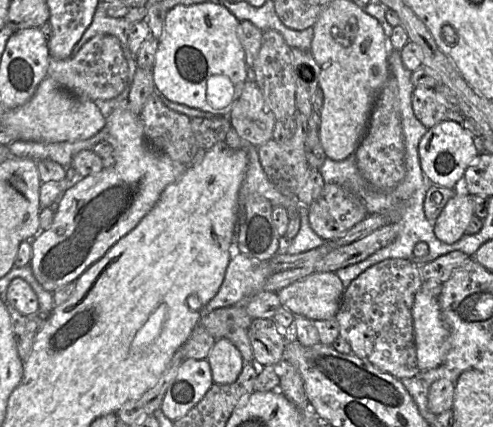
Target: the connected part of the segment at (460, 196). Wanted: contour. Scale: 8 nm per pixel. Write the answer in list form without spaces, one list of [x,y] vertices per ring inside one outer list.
[[[464,176],[454,189],[457,194],[445,205],[437,219],[433,222],[436,237],[447,244],[458,241],[466,234],[466,229],[474,215],[474,203],[465,187]]]

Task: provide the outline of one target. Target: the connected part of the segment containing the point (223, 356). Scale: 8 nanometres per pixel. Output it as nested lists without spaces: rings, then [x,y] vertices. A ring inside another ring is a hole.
[[[227,338],[216,340],[207,360],[211,366],[213,382],[216,384],[234,383],[245,364],[238,348]]]

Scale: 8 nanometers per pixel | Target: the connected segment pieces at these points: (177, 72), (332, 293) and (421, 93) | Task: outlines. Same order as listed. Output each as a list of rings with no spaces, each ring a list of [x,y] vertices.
[[[219,1],[176,5],[168,10],[153,66],[156,92],[170,101],[228,117],[247,81],[239,24]]]
[[[314,272],[299,279],[277,292],[280,302],[294,315],[301,315],[311,320],[335,317],[345,288],[336,272]]]
[[[425,86],[414,87],[412,107],[416,118],[427,128],[447,119],[448,109],[439,102],[434,89]]]

